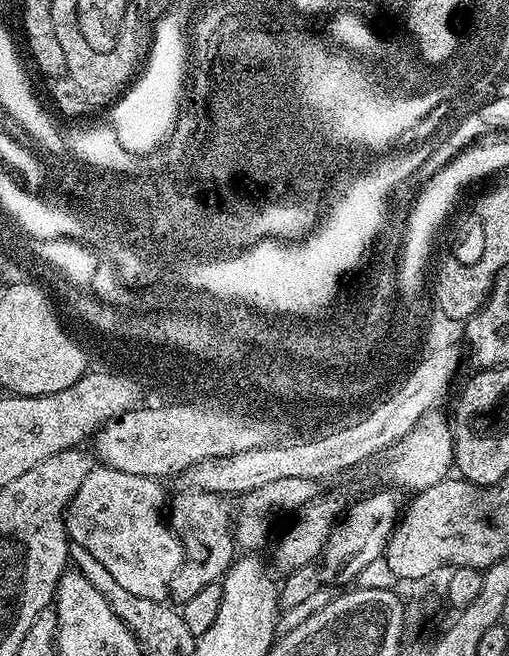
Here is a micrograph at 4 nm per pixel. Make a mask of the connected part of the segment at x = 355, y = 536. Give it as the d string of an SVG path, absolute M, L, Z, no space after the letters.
M395 491L372 492L360 501L349 503L345 513L336 521L336 529L324 547L323 559L328 560L328 572L332 576L341 576L344 580L355 581L359 573L370 562L383 557L388 548L388 540L396 528L396 522L402 515L402 500Z

